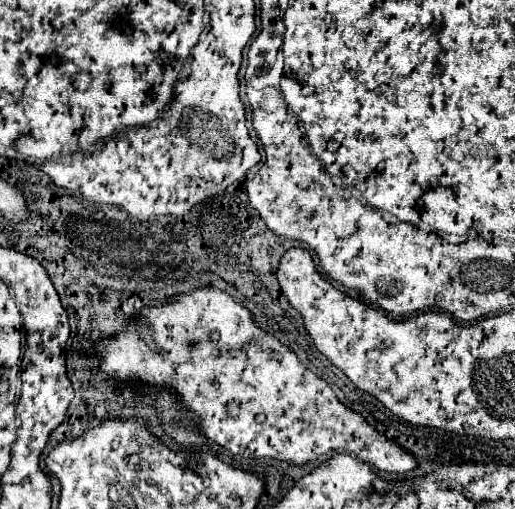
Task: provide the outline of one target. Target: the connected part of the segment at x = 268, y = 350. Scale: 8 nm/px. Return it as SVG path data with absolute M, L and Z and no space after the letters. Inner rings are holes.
M195 289L181 297L171 297L167 305L145 307L139 313L139 319L127 325L127 333L103 339L97 349L103 357L99 371L109 373L119 381L147 381L173 387L179 395L179 405L191 409L199 417L201 433L231 453L251 451L255 457L305 465L307 461L315 461L335 449L353 451L355 457L381 471L399 473L417 467L417 461L409 451L377 433L359 413L347 409L323 379L305 369L297 355L275 337L261 331L253 323L251 313L221 289ZM213 331L219 333L217 341L211 341Z

